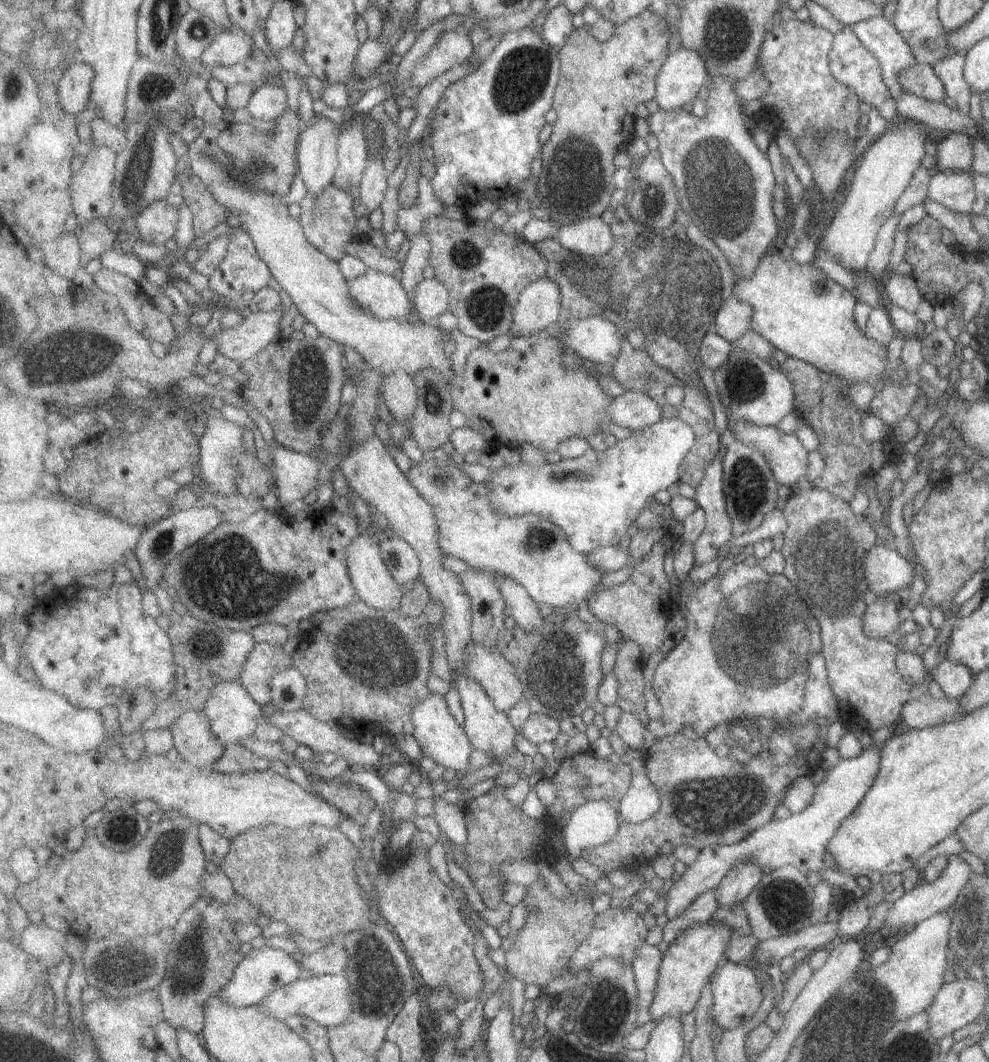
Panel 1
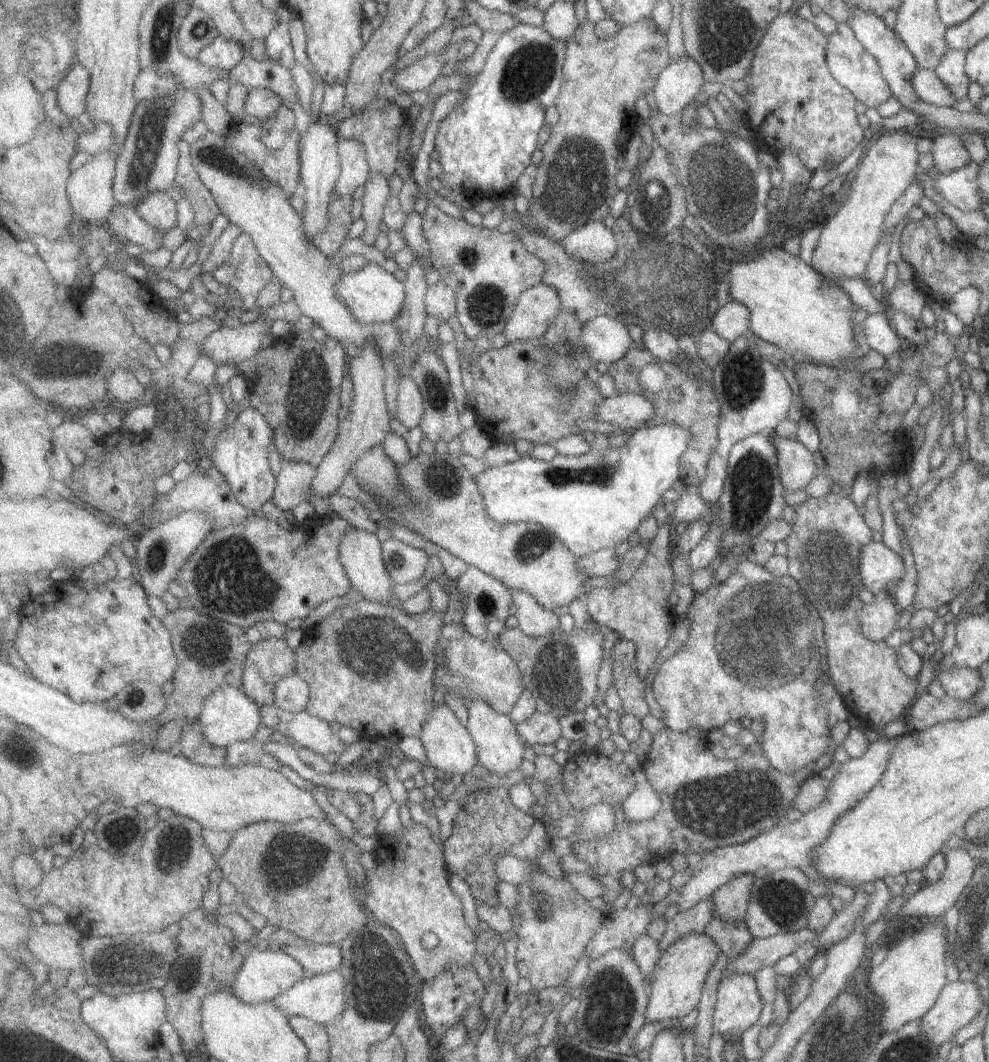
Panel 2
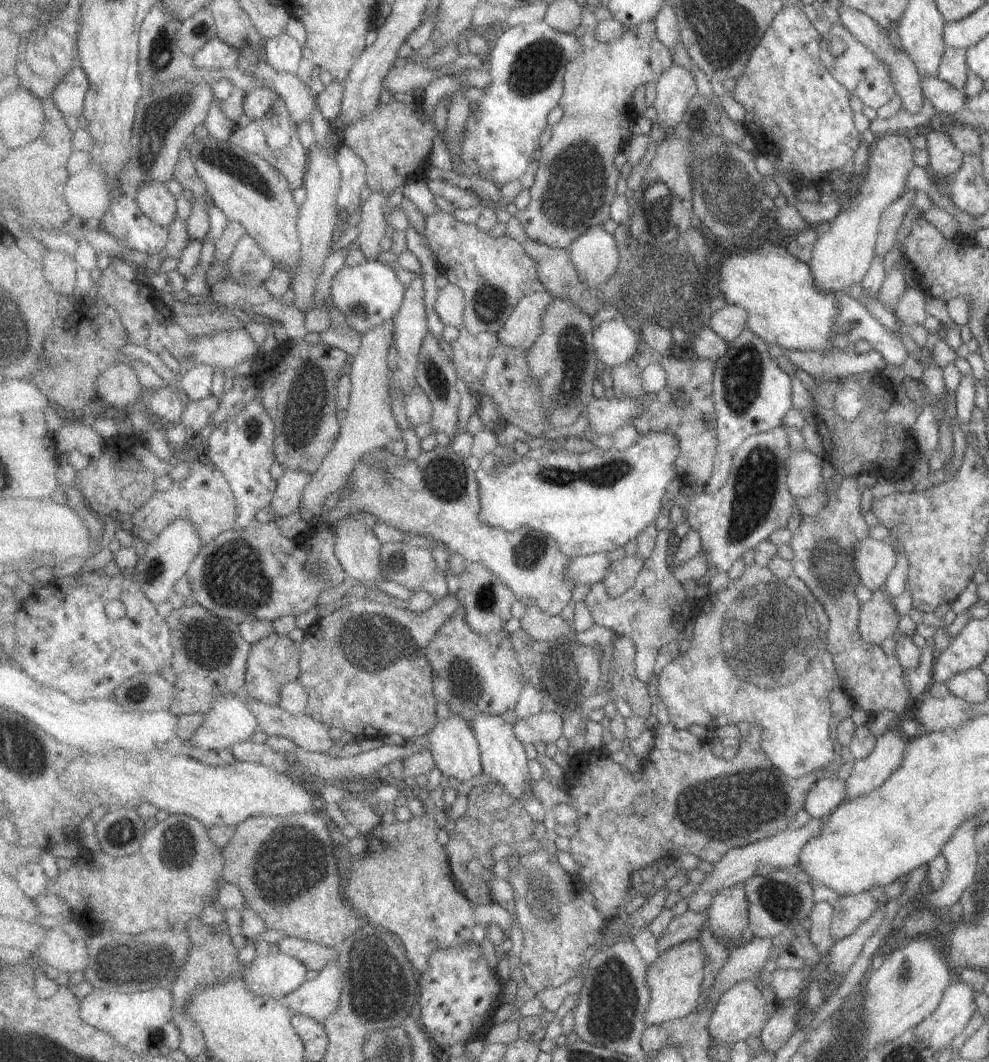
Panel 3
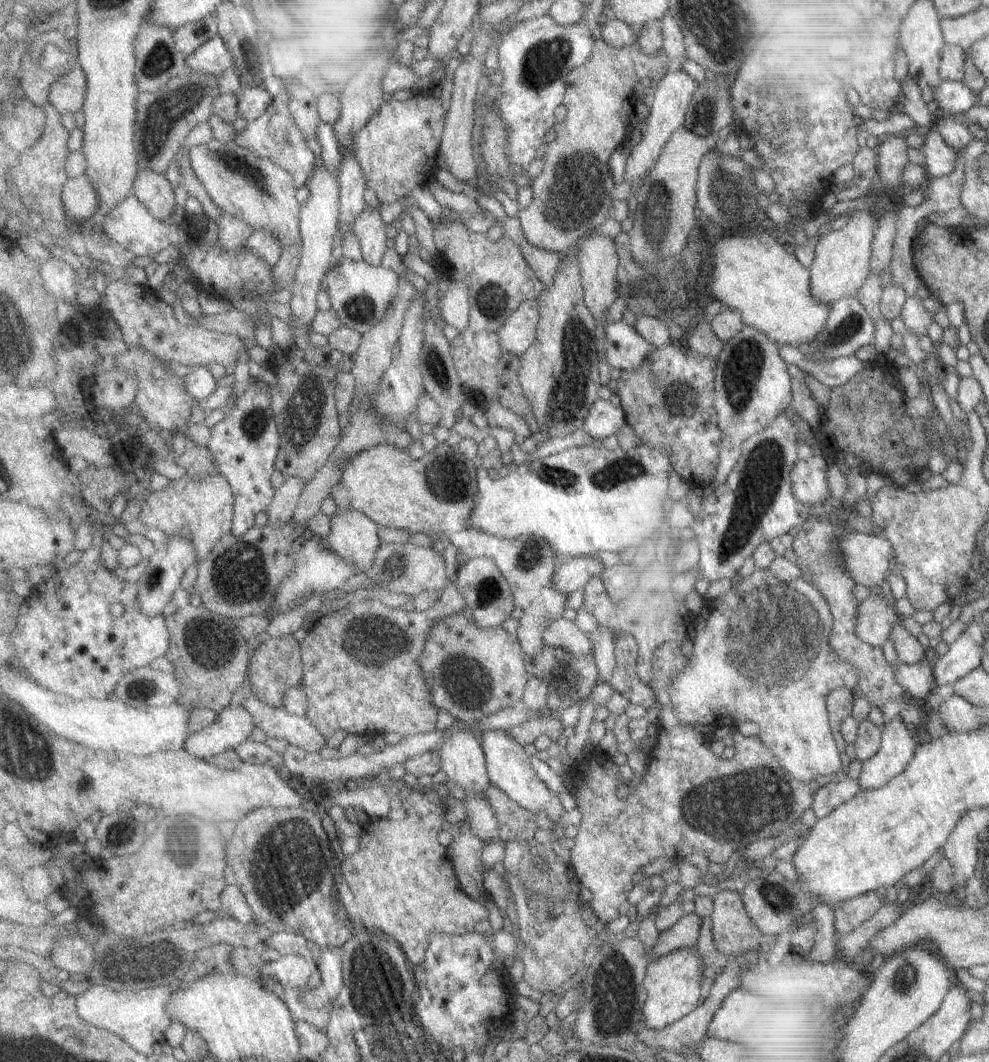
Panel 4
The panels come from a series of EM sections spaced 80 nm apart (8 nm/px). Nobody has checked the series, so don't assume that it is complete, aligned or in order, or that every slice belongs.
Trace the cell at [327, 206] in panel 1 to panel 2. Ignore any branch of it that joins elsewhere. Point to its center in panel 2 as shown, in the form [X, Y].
[341, 218]

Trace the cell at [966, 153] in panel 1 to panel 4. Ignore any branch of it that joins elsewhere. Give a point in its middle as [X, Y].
[939, 158]

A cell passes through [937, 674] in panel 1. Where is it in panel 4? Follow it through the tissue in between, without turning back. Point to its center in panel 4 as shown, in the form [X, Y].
[977, 687]

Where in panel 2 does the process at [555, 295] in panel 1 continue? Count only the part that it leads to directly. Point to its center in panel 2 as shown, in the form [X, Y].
[534, 313]

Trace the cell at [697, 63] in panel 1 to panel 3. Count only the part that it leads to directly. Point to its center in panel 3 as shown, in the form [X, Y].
[674, 91]

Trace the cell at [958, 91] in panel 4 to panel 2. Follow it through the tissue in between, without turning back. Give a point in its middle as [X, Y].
[928, 88]

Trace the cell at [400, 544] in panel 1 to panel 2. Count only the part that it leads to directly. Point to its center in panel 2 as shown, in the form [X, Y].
[406, 564]

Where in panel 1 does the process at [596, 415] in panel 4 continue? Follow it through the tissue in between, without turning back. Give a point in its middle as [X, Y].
[636, 410]

